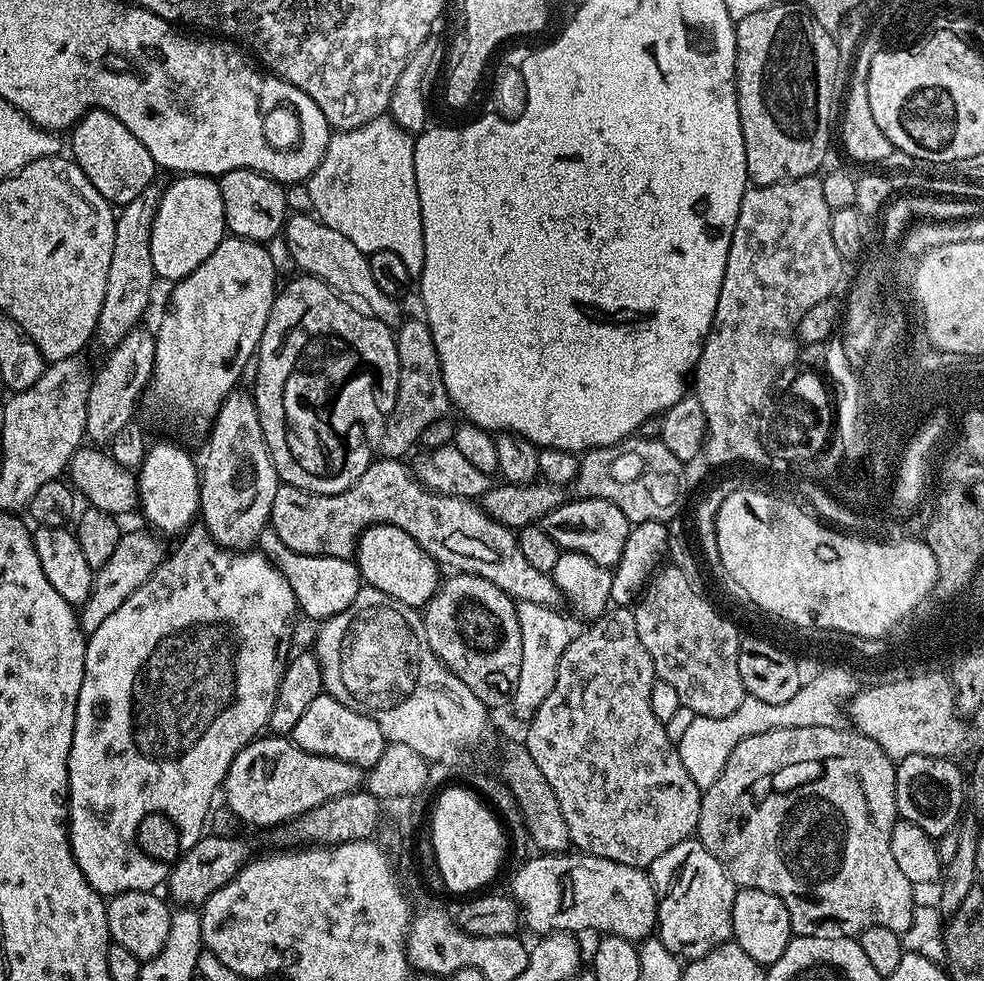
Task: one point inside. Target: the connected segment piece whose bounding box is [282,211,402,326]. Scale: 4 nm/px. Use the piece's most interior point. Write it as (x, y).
(318, 251)

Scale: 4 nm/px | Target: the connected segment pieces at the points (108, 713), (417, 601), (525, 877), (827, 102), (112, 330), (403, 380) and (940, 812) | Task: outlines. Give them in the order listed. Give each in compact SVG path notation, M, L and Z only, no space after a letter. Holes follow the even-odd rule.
M200 522L193 523L179 537L179 540L180 545L173 552L171 549L165 555L164 561L158 566L158 570L154 570L154 574L150 574L150 578L146 582L142 582L142 586L138 586L138 590L134 590L134 594L130 594L130 598L126 598L126 602L122 602L122 606L118 606L118 610L114 610L114 614L110 614L110 618L106 618L106 622L102 622L102 626L98 626L98 630L90 633L84 646L84 673L82 674L82 686L78 690L78 698L76 699L74 738L72 739L70 754L68 755L68 841L72 847L74 858L86 878L86 882L90 882L92 889L105 898L117 896L119 892L151 892L159 889L159 884L163 885L167 881L173 868L179 862L180 856L184 852L188 852L205 835L204 823L208 820L208 811L212 808L212 799L215 796L217 799L218 793L221 791L226 774L230 770L230 762L234 762L237 754L251 740L257 739L268 727L270 710L274 710L274 698L278 694L278 686L280 685L280 679L284 673L284 665L286 663L284 643L287 642L288 635L292 632L292 619L298 616L296 596L294 590L291 589L290 582L259 550L224 548L218 542L214 542L214 538L208 533L208 529Z
M371 524L356 543L354 561L367 587L382 590L382 594L390 594L390 598L398 598L398 602L406 602L406 606L417 610L423 609L442 583L441 565L398 526Z
M535 854L516 873L512 876L512 892L511 899L514 901L515 907L519 909L523 923L528 924L528 928L535 934L547 934L553 929L557 932L571 932L573 934L581 934L587 928L593 928L596 934L604 933L609 936L621 936L633 942L647 940L656 930L656 915L658 914L658 902L656 901L656 891L652 885L652 877L645 869L635 868L634 866L626 866L622 862L614 862L610 858L598 858L597 856L589 856L587 854L575 854L576 856L568 857L568 854ZM560 880L564 884L568 884L568 889L560 896Z
M777 2L766 10L758 10L754 14L746 14L746 18L736 21L736 93L738 94L738 114L742 122L742 142L746 146L748 179L756 186L770 186L778 182L786 182L794 178L802 178L803 176L819 173L825 167L823 164L824 159L828 156L828 143L834 140L834 117L838 112L836 83L840 80L840 67L842 67L838 46L836 45L836 37L829 29L823 28L818 24L807 8L799 3L796 4Z
M154 182L146 186L134 202L123 205L116 212L114 250L110 254L110 274L106 274L106 298L102 298L94 337L95 343L100 343L104 350L118 346L118 342L141 323L140 318L152 300L152 283L157 283L158 277L150 262L150 230L161 191L161 185Z
M423 318L407 320L395 329L398 346L398 398L378 441L379 455L384 458L404 458L412 447L421 443L423 431L438 419L447 417L450 412L450 393L442 378L442 366L438 362L438 350L434 350L430 326Z
M914 754L899 761L896 764L896 810L899 819L922 826L922 830L934 838L953 831L966 808L966 776L960 773L956 762L947 756L926 754Z

